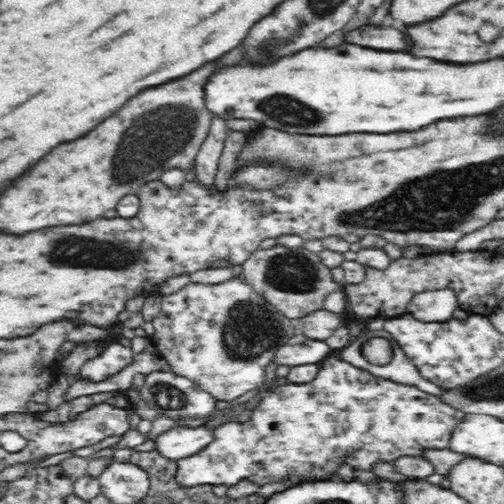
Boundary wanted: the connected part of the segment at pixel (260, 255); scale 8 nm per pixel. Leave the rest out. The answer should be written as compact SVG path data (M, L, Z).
M277 244L269 249L258 249L242 266L244 280L254 292L292 320L306 317L316 310L324 310L326 296L344 288L344 283L334 280L331 268L322 263L318 253L302 247L289 249Z

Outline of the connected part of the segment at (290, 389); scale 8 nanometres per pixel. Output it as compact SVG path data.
M332 354L320 364L320 370L312 382L288 382L286 385L273 387L271 391L264 394L264 398L254 407L249 421L228 422L220 425L215 429L216 438L214 438L202 452L176 459L176 482L181 488L223 484L232 489L235 484L244 479L250 480L256 487L270 482L284 482L284 480L294 478L294 476L306 476L306 478L310 478L308 481L318 480L318 478L328 480L328 478L324 478L324 476L332 476L330 472L336 472L336 468L338 468L340 464L352 464L352 468L364 468L364 470L368 470L376 461L394 462L396 458L400 458L401 456L420 456L422 454L418 454L418 446L420 446L422 450L429 448L448 448L448 446L450 446L452 432L454 432L454 428L462 422L462 418L464 418L464 411L450 406L450 403L442 402L439 396L428 394L426 391L420 390L417 386L380 378L378 375L374 375L368 370L352 366Z

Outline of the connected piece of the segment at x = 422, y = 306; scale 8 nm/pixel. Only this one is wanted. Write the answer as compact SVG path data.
M454 288L428 290L410 300L407 312L421 322L446 323L459 308L458 292Z

